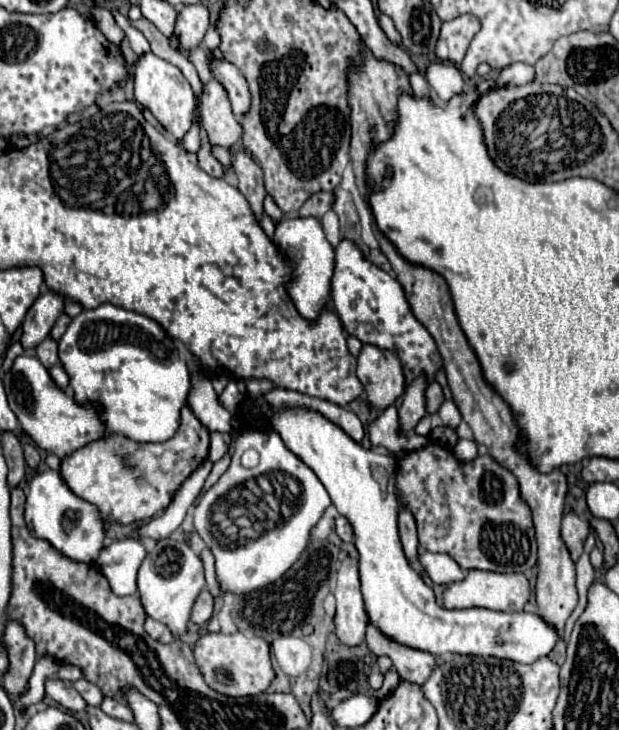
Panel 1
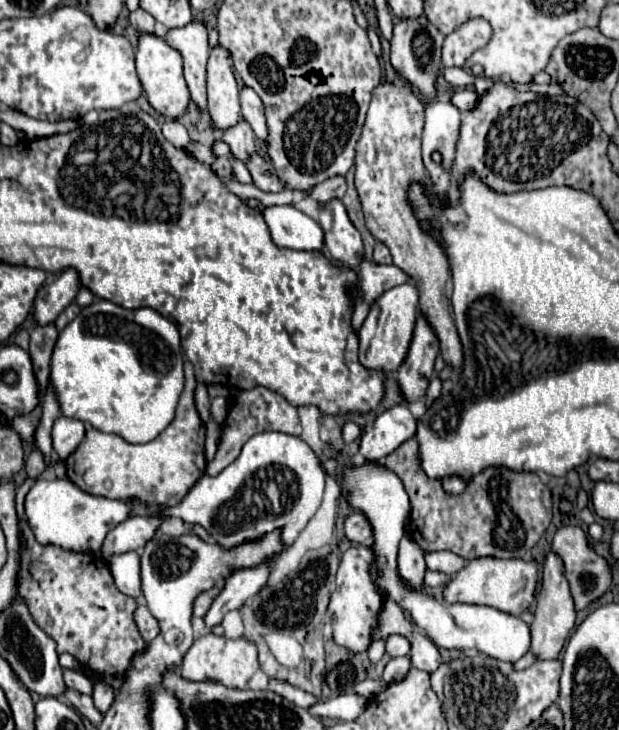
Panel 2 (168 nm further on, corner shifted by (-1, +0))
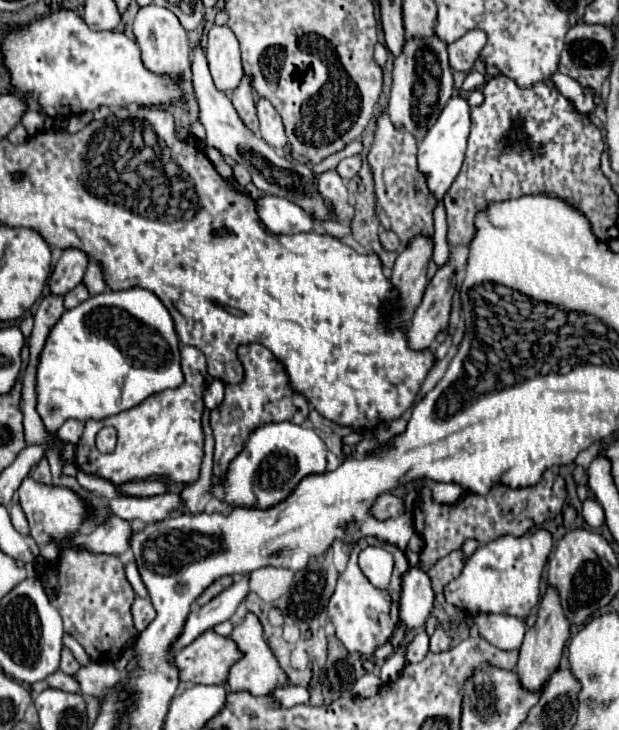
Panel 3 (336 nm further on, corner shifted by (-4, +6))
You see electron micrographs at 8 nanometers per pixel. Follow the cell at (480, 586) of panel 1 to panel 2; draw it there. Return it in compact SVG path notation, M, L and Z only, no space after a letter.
M473 558L469 560L463 570L443 588L443 598L449 604L465 602L465 604L485 604L497 608L501 612L519 616L535 600L535 586L537 586L537 562L535 560L519 560L519 558Z

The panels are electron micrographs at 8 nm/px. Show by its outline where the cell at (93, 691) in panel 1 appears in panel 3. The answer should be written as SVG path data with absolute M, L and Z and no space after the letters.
M64 648L64 650L62 650L62 662L60 662L60 670L62 670L64 674L74 676L74 674L78 672L78 668L80 668L80 664L74 660L74 656L70 654L70 650L68 650L68 648Z

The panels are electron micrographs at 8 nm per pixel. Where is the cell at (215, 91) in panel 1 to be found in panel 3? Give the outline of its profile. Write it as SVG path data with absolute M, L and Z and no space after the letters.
M212 26L208 32L206 56L214 84L222 92L232 92L240 86L244 76L240 62L240 48L234 32L226 26Z

